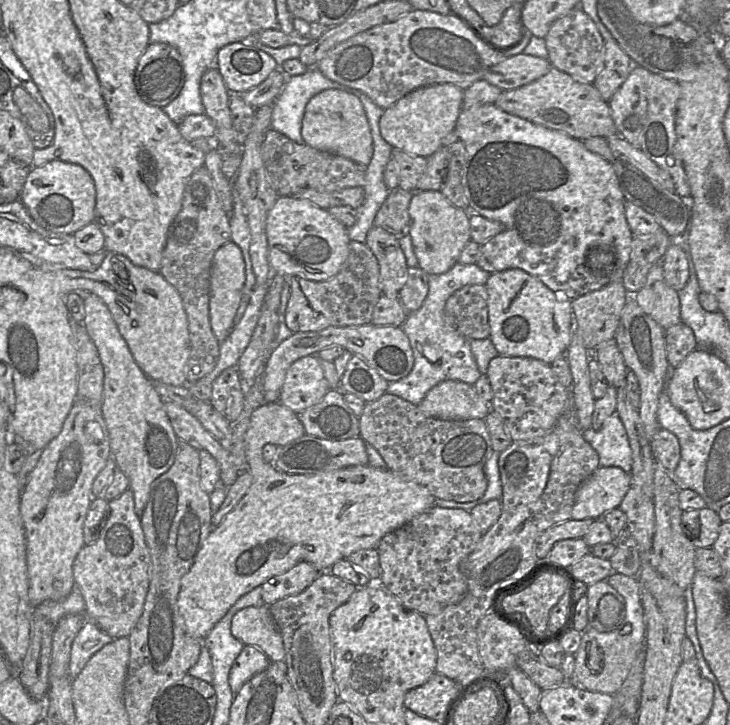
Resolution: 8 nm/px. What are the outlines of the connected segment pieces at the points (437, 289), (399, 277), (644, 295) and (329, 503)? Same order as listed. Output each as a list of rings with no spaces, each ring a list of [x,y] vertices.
[[[458,261],[442,274],[429,274],[429,292],[422,306],[408,313],[401,326],[407,334],[414,353],[414,366],[411,372],[398,381],[388,384],[387,393],[399,396],[415,405],[419,405],[426,394],[438,383],[456,380],[474,385],[482,376],[473,356],[470,340],[458,332],[445,319],[445,305],[448,298],[467,285],[485,284],[490,273],[477,263],[464,264]]]
[[[372,226],[365,243],[379,264],[382,295],[398,297],[408,277],[408,265],[399,239],[380,227]]]
[[[661,263],[651,268],[644,286],[633,298],[665,330],[682,322],[678,291],[666,283]]]
[[[279,401],[264,403],[252,412],[249,427],[245,436],[246,469],[248,469],[252,475],[251,486],[236,506],[226,514],[220,524],[212,528],[202,547],[199,549],[192,566],[181,578],[177,606],[188,632],[193,637],[203,640],[214,625],[241,596],[251,591],[256,586],[263,584],[270,577],[286,572],[300,561],[311,563],[321,573],[325,568],[331,568],[338,560],[347,559],[351,553],[357,550],[368,548],[377,549],[378,544],[384,535],[403,526],[415,516],[427,511],[435,505],[436,498],[427,488],[415,482],[407,481],[389,469],[376,468],[368,464],[350,466],[319,474],[287,474],[278,470],[273,463],[264,461],[262,456],[264,445],[274,444],[276,446],[284,446],[304,434],[305,429],[298,418],[298,414],[281,404]]]

